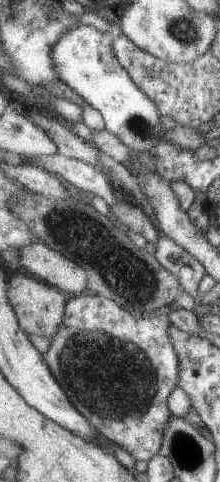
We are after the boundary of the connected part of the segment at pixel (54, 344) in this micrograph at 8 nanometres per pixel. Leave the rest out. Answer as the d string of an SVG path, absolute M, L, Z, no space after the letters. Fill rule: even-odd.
M83 292L70 298L66 304L66 317L57 336L51 341L45 358L71 402L101 435L125 448L136 461L150 461L160 453L164 434L173 417L169 395L178 386L181 370L166 315L146 320L119 306L113 299L93 292Z

